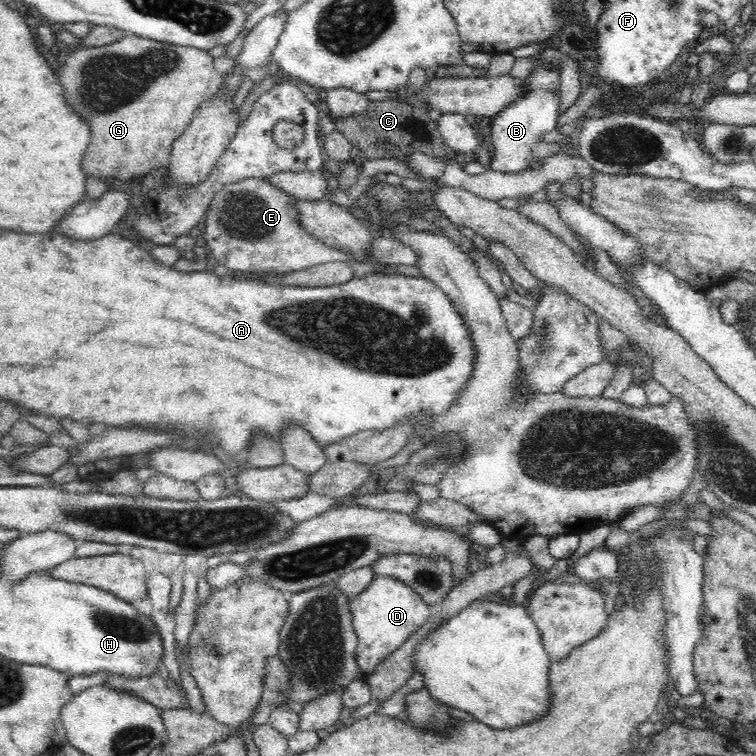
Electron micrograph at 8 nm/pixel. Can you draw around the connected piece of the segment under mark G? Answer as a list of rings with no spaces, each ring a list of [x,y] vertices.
[[[127,33],[122,40],[114,42],[114,44],[108,44],[108,46],[100,47],[88,47],[80,48],[74,52],[70,52],[67,59],[62,63],[62,68],[58,72],[58,78],[66,90],[66,96],[68,96],[68,102],[70,106],[76,110],[76,114],[84,116],[84,120],[88,120],[90,124],[90,146],[84,154],[84,164],[82,164],[82,171],[86,173],[86,178],[89,176],[100,177],[105,179],[112,177],[118,180],[130,180],[132,178],[145,176],[153,168],[166,167],[169,161],[169,156],[172,152],[174,141],[184,130],[186,130],[190,120],[194,118],[194,112],[196,108],[204,102],[204,98],[210,94],[211,87],[214,86],[212,78],[216,74],[214,69],[214,57],[212,57],[206,49],[202,50],[194,47],[178,46],[172,43],[158,42],[156,40],[144,39],[135,35]]]

